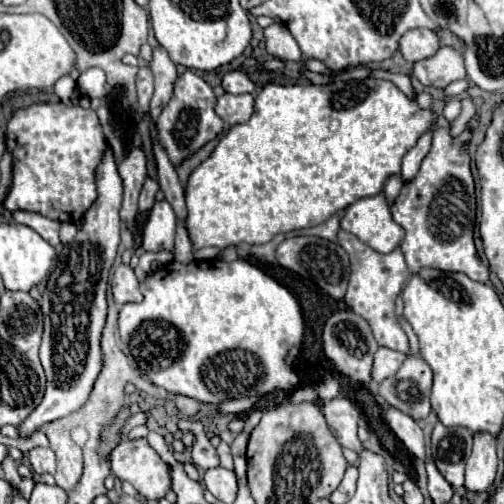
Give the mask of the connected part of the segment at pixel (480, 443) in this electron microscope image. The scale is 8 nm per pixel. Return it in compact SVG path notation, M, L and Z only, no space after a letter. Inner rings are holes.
M488 432L474 434L472 456L466 464L466 488L482 492L492 486L496 478L496 440Z

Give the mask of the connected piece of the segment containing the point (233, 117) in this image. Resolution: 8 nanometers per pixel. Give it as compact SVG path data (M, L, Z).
M224 92L216 102L216 114L224 120L226 126L246 122L252 116L254 96L252 94L228 94Z

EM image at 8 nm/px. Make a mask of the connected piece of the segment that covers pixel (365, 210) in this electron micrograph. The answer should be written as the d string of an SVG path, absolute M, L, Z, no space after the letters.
M384 192L350 204L340 218L340 228L352 232L364 244L384 254L394 250L404 238L404 228L392 220Z

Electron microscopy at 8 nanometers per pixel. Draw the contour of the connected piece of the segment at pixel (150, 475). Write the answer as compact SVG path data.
M144 438L122 440L110 456L110 468L114 476L130 482L146 500L160 500L170 490L168 464Z

